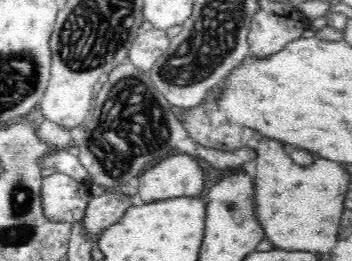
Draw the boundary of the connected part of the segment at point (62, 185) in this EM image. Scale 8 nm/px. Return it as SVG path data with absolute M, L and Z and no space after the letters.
M60 171L44 178L41 197L46 216L68 224L80 221L93 197L89 188L87 182L78 182Z

